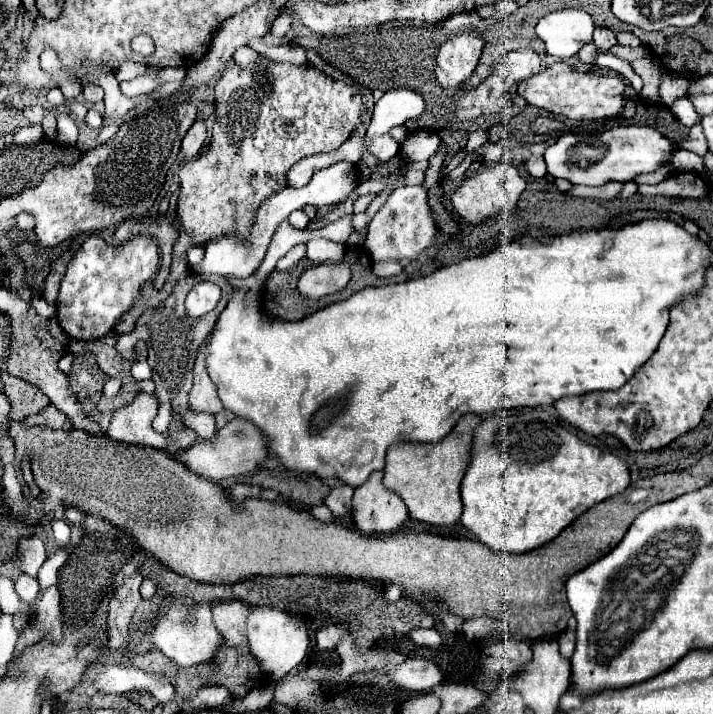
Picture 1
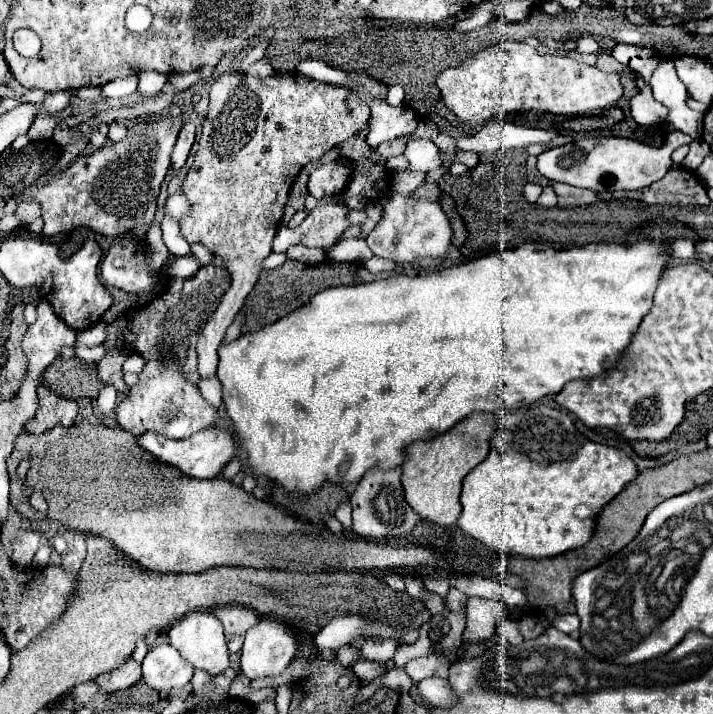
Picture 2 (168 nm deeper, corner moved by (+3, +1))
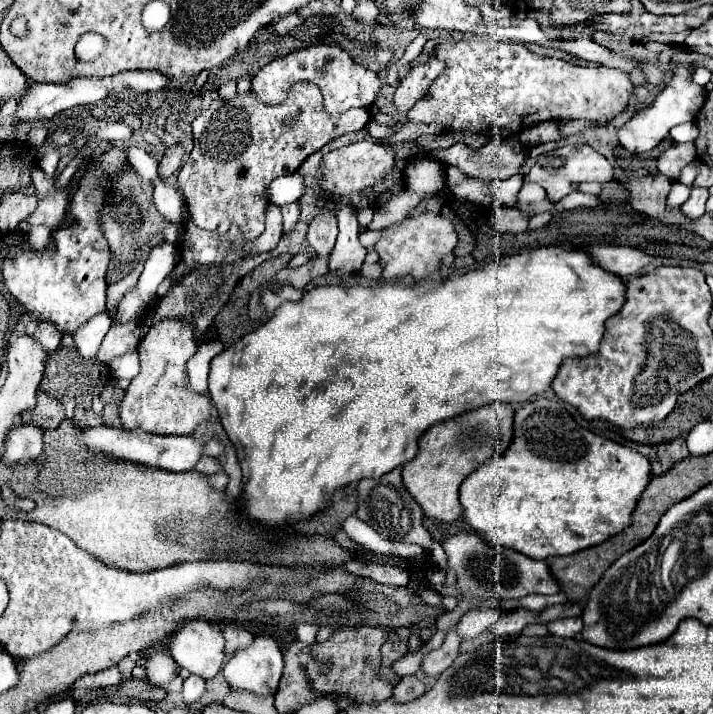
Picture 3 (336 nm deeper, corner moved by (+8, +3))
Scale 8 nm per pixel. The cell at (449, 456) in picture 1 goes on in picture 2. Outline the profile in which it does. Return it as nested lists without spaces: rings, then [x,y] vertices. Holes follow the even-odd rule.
[[[475,412],[467,418],[463,418],[461,422],[457,422],[449,432],[443,432],[431,440],[419,440],[415,444],[411,444],[405,454],[407,454],[407,462],[401,466],[403,468],[403,488],[405,488],[405,498],[411,504],[411,508],[429,522],[435,522],[439,526],[453,526],[461,514],[461,502],[459,502],[459,494],[461,494],[461,482],[463,478],[485,460],[485,456],[489,454],[491,448],[491,436],[497,432],[499,428],[499,416],[497,414],[489,414],[489,412]]]

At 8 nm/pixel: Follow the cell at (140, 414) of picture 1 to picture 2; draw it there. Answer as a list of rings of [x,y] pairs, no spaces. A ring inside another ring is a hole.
[[[149,360],[139,374],[137,386],[117,406],[117,422],[123,430],[137,434],[157,432],[167,438],[189,438],[195,432],[217,424],[217,410],[203,400],[197,386],[179,370],[179,364]]]

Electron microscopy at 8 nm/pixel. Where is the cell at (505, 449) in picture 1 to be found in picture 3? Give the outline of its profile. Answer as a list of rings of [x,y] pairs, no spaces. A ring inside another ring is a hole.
[[[540,398],[516,410],[512,444],[462,482],[460,504],[464,506],[464,520],[492,542],[518,550],[528,558],[546,560],[596,546],[622,532],[630,524],[636,500],[650,478],[650,462],[640,452],[582,428],[560,400]]]

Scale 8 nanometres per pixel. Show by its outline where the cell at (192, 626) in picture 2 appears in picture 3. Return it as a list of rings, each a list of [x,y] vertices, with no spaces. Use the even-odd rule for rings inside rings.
[[[190,620],[170,636],[170,654],[190,674],[210,680],[224,664],[224,636],[214,622]]]

